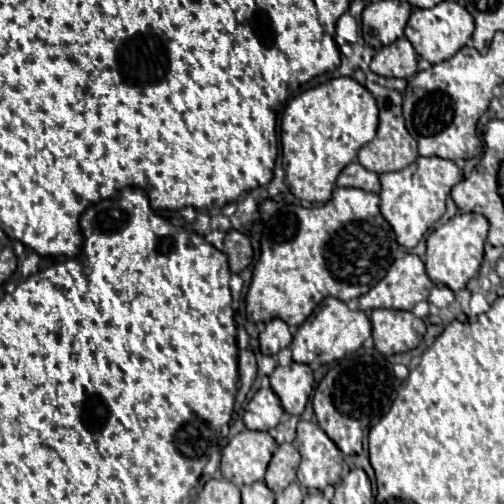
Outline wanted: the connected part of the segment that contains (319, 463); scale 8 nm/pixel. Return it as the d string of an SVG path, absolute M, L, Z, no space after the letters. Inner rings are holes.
M301 420L297 424L297 448L301 452L301 464L297 468L301 486L323 490L341 480L341 452L315 422Z

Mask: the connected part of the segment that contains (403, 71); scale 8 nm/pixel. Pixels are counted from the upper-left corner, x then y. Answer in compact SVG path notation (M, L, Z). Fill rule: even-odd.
M403 36L373 56L371 70L387 78L409 78L417 72L417 52Z

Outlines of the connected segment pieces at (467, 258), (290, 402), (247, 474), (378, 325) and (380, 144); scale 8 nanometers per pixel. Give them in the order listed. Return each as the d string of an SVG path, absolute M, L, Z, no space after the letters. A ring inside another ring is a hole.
M446 211L434 229L427 238L425 270L435 286L447 286L453 292L459 292L479 272L479 266L483 262L483 244L487 240L489 222L481 214L459 212L457 216L453 216L453 213Z
M307 364L277 366L275 372L269 376L273 392L279 396L281 406L287 414L299 416L309 402L313 392L313 372Z
M243 430L229 440L221 456L223 478L235 486L245 486L263 480L267 464L275 450L275 440L269 432Z
M373 310L369 316L373 324L375 350L383 356L409 352L419 346L425 334L421 318L403 310Z
M391 90L389 96L385 96L385 98L377 98L377 104L379 104L377 136L369 144L365 144L357 156L361 166L365 166L367 170L371 170L375 174L403 170L409 164L413 164L417 158L417 144L415 144L415 138L405 128L405 120L401 116L401 102L403 102L403 96L395 90Z

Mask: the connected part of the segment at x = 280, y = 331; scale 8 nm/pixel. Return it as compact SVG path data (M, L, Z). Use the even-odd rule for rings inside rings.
M271 320L259 334L259 350L265 356L277 354L281 348L287 348L289 344L291 344L291 332L283 320Z

